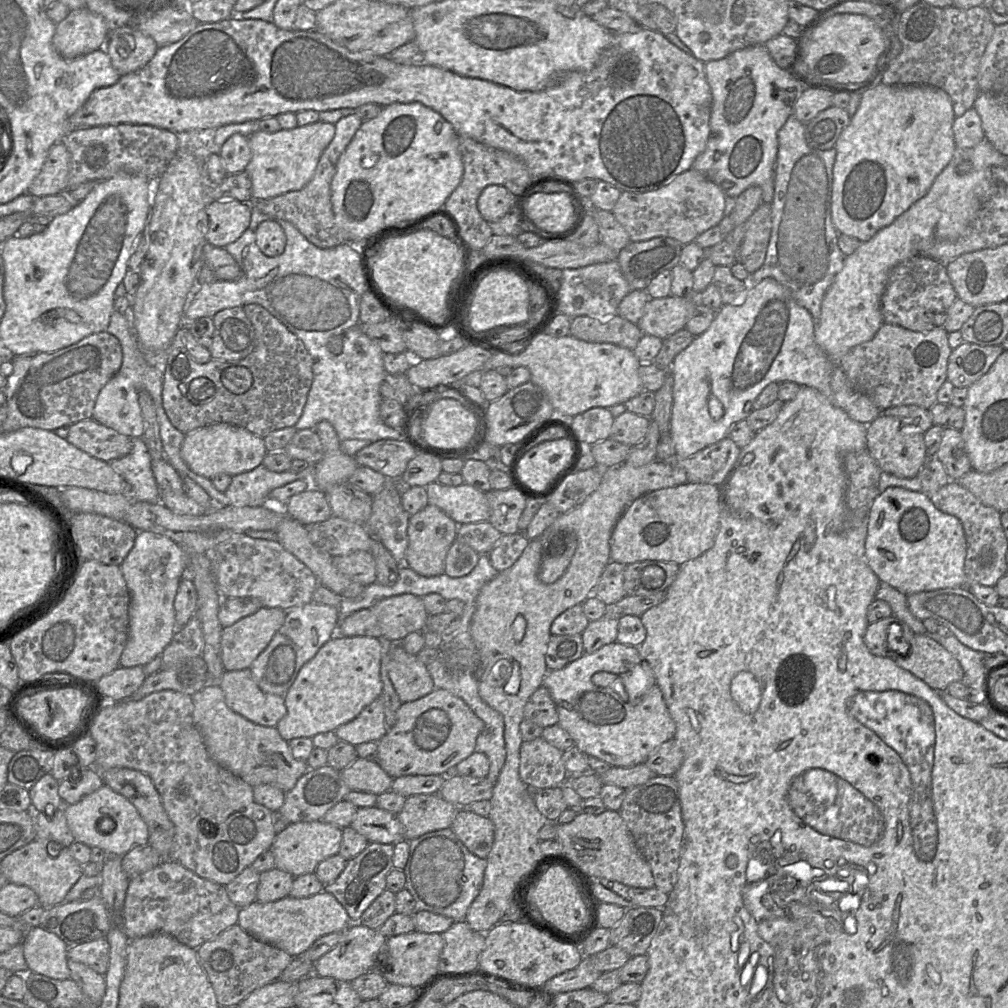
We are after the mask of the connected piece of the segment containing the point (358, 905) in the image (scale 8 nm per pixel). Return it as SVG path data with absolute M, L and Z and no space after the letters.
M369 843L369 845L360 854L347 861L344 870L333 883L325 886L325 891L332 894L345 908L351 923L359 922L365 910L386 890L386 877L394 868L393 854L394 845L392 844Z

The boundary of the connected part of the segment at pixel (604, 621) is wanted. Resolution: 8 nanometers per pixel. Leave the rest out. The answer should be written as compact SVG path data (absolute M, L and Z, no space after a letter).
M606 612L598 620L590 621L583 631L582 641L584 651L593 653L604 645L617 641L619 617Z

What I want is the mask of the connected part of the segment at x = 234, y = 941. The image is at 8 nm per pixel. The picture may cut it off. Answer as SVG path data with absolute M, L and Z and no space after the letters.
M237 924L205 942L196 951L219 1006L237 1006L254 990L278 980L294 959L285 951L255 938Z

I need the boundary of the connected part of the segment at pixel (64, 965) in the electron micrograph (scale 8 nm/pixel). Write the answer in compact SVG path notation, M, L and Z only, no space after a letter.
M43 926L28 928L22 944L29 972L57 980L71 978L69 948L56 934Z

